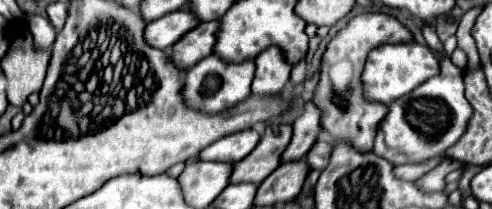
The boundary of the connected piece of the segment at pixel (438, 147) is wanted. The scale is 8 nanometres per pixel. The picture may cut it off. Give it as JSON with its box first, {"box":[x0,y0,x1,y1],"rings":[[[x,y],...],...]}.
{"box":[373,24,471,164],"rings":[[[427,24],[423,28],[423,36],[427,46],[441,54],[439,58],[439,76],[423,82],[415,92],[409,96],[401,96],[389,104],[387,116],[381,120],[377,128],[377,138],[373,152],[381,158],[387,158],[393,164],[409,164],[409,162],[423,162],[433,156],[443,156],[449,146],[453,146],[459,136],[465,132],[467,122],[471,118],[471,104],[465,100],[463,94],[463,72],[443,56],[443,44],[439,42],[435,28]]]}

